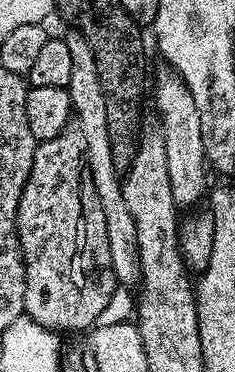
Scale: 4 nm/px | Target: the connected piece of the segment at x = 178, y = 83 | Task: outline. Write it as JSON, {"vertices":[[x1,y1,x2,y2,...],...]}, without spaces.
{"vertices":[[167,64,156,70,156,110,160,113,158,129,166,144,166,172,170,176,170,192,178,208,192,206,204,194,208,182,209,167,202,148,202,123,198,121,198,108,194,108,194,96,180,75]]}

